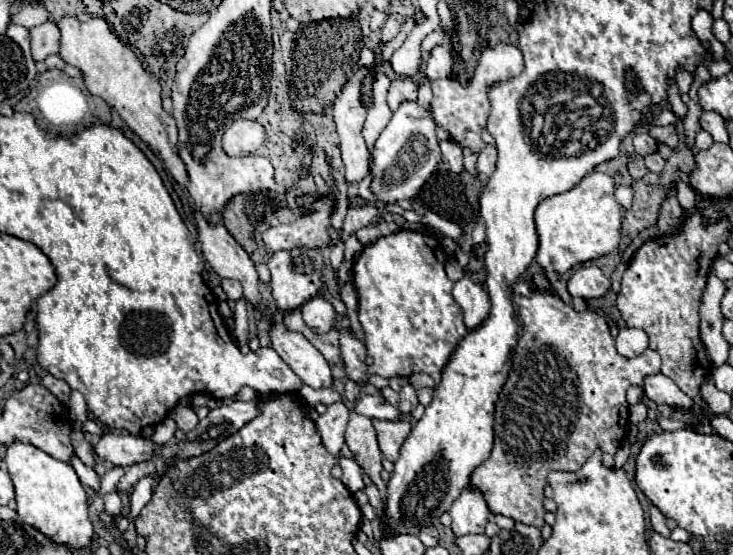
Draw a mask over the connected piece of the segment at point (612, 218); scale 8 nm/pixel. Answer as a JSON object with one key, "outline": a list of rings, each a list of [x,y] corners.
{"outline":[[[590,172],[572,190],[540,202],[536,208],[536,228],[540,236],[536,262],[544,270],[566,274],[576,264],[596,260],[618,248],[622,212],[614,198],[614,188],[614,180],[608,174]]]}

